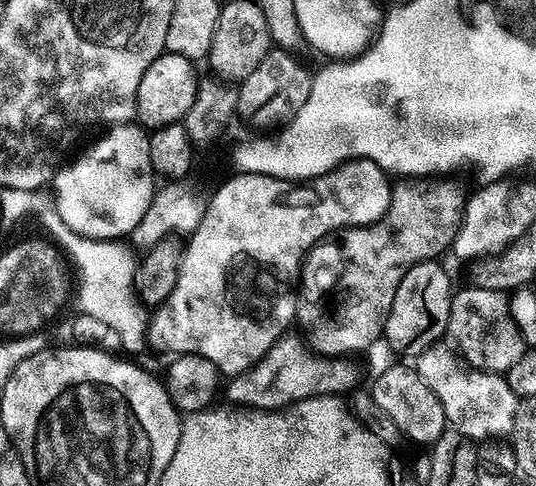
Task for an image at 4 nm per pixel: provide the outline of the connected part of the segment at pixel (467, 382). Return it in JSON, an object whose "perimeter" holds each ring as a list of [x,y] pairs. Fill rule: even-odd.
{"perimeter":[[[442,347],[426,348],[416,357],[416,367],[420,378],[428,382],[432,394],[440,398],[447,425],[467,441],[490,440],[493,436],[506,436],[509,432],[511,435],[520,415],[520,397],[510,389],[505,375],[472,368],[453,347]]]}

